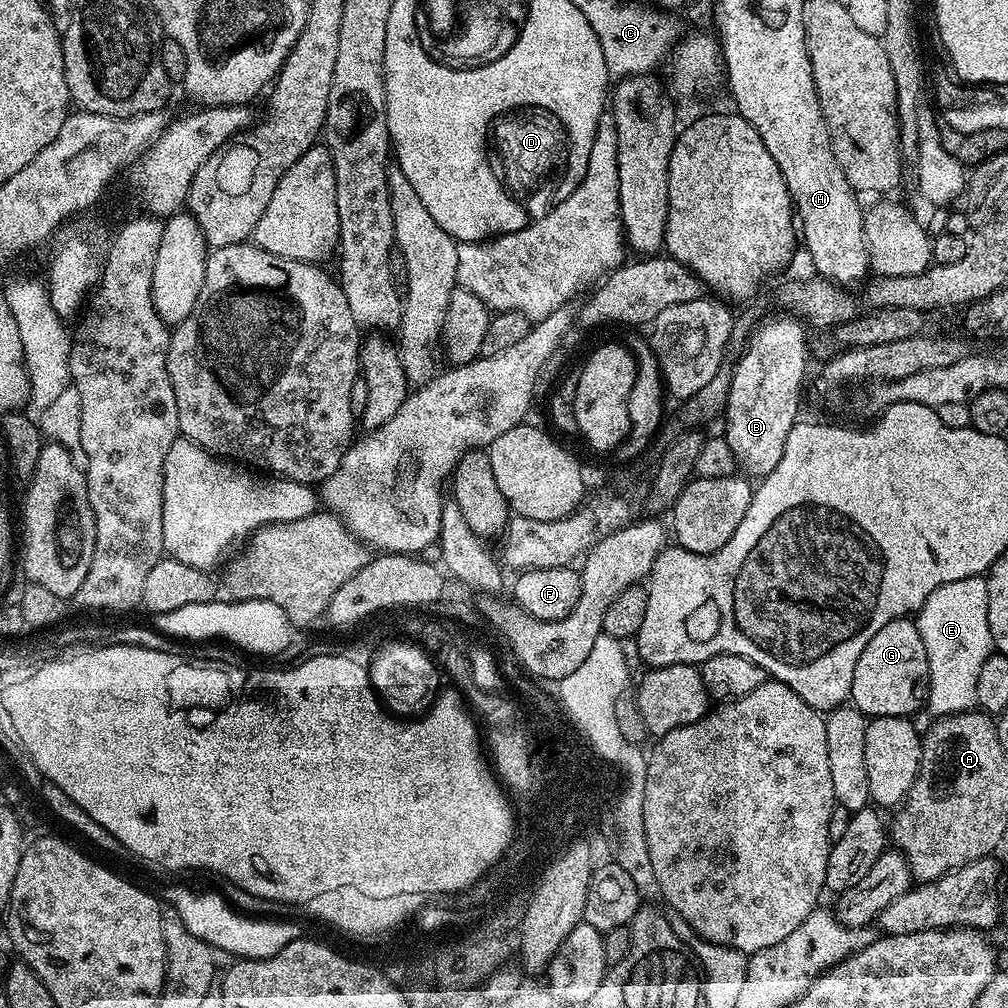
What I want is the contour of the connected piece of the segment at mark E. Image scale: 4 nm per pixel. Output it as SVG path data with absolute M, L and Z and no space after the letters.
M984 576L958 578L958 582L946 582L938 586L926 598L920 611L914 616L918 626L918 634L922 634L922 646L926 646L926 662L928 663L928 698L926 712L932 718L953 716L959 712L971 712L977 707L978 673L982 670L982 662L993 655L992 635L988 621L988 582Z

